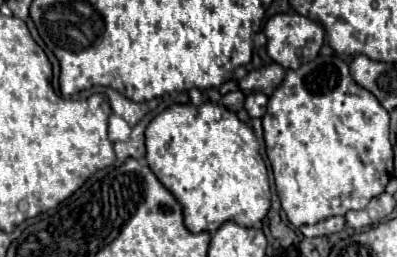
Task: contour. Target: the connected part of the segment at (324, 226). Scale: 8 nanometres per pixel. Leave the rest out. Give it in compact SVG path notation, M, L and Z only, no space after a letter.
M332 216L332 218L326 218L326 220L320 220L316 224L306 224L300 228L300 232L304 236L328 236L328 234L334 234L334 232L340 232L344 228L344 218L342 216Z

